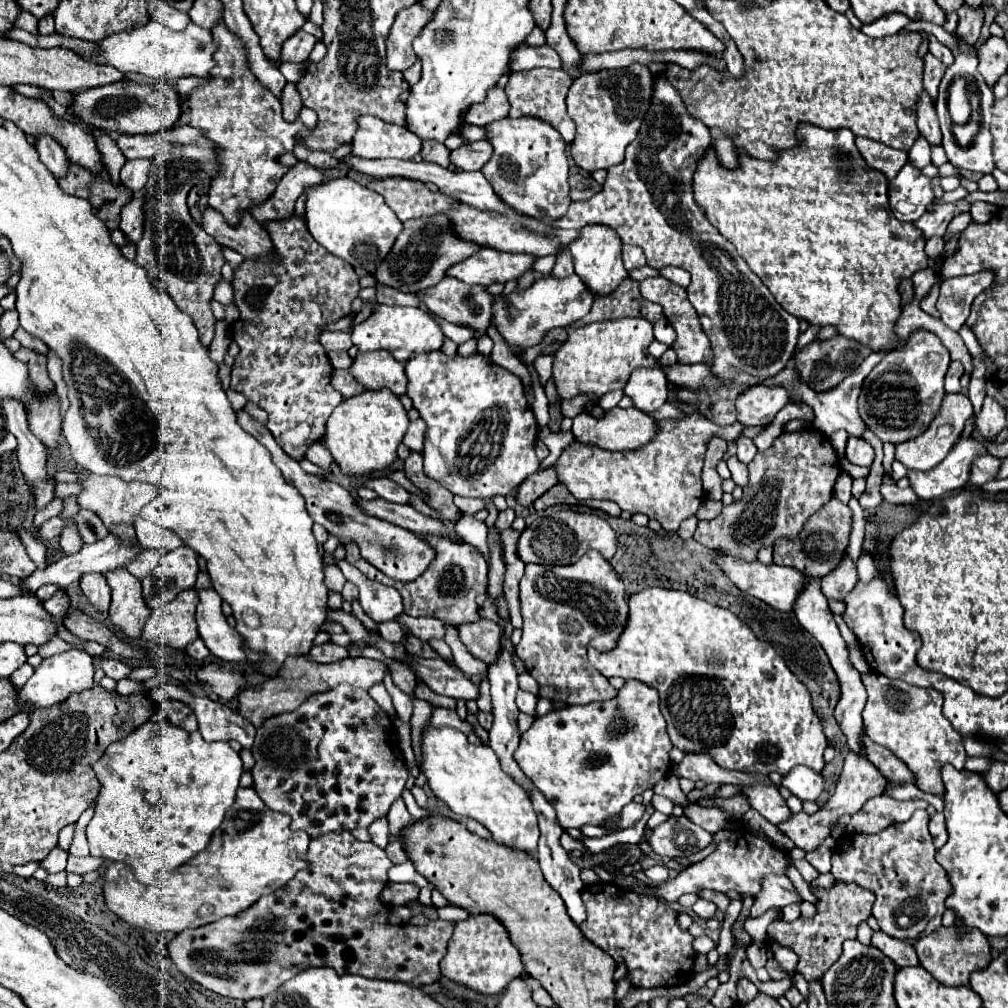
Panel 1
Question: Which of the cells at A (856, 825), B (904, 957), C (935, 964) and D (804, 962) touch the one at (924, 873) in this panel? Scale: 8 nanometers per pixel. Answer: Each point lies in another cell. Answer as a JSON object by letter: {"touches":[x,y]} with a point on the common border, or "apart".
{"A":{"touches":[887,826]},"B":{"touches":[896,938]},"C":{"touches":[927,934]},"D":{"touches":[863,888]}}

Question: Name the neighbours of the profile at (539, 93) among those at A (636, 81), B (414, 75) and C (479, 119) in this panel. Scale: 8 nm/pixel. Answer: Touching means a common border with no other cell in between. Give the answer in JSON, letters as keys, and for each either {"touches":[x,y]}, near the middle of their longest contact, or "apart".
{"A":{"touches":[569,115]},"B":"apart","C":{"touches":[508,101]}}

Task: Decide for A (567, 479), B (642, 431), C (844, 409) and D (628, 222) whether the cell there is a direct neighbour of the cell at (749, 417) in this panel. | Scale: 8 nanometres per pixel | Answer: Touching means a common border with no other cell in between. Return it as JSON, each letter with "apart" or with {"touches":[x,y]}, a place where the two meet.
{"A":{"touches":[741,423]},"B":"apart","C":{"touches":[778,385]},"D":{"touches":[738,396]}}

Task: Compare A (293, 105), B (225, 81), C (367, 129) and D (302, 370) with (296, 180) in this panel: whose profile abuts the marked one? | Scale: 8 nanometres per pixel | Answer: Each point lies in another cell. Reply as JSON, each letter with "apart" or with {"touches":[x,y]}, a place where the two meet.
{"A":"apart","B":{"touches":[272,194]},"C":"apart","D":{"touches":[279,221]}}

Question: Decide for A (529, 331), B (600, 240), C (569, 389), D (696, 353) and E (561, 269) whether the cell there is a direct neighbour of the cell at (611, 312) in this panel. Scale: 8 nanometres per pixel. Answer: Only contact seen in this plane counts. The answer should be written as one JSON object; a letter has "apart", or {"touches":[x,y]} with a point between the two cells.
{"A":{"touches":[586,314]},"B":{"touches":[614,288]},"C":{"touches":[614,318]},"D":{"touches":[650,300]},"E":"apart"}

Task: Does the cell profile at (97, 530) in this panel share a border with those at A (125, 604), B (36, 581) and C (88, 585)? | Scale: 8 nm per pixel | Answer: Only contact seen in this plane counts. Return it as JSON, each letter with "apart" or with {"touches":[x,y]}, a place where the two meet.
{"A":"apart","B":{"touches":[97,541]},"C":"apart"}

